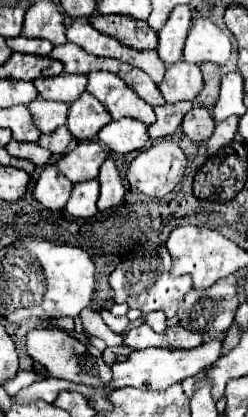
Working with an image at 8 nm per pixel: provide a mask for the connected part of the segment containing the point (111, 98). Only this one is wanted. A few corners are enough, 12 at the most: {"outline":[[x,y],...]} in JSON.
{"outline":[[91,72],[87,92],[113,120],[155,122],[153,108],[111,72]]}

